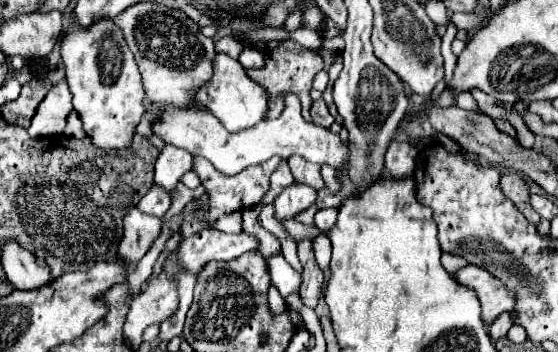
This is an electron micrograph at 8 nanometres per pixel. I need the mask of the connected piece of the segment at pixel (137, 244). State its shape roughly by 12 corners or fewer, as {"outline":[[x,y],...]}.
{"outline":[[136,207],[124,217],[118,259],[136,269],[160,235],[160,219]]}

